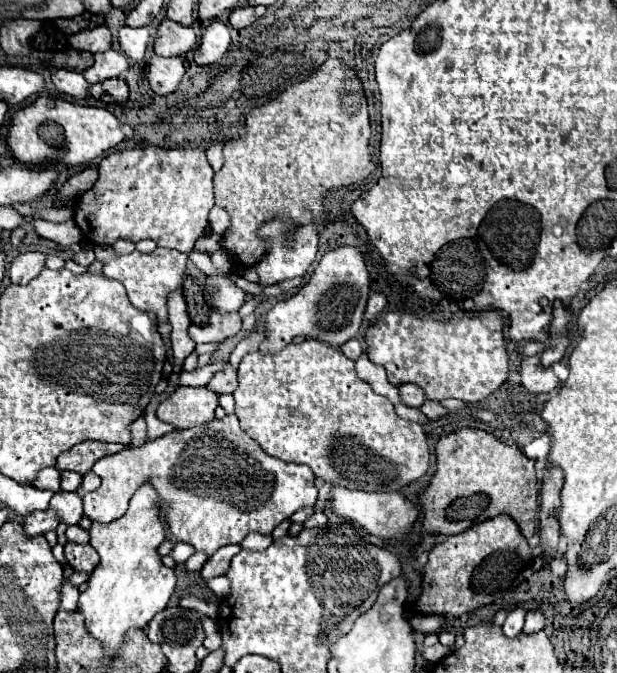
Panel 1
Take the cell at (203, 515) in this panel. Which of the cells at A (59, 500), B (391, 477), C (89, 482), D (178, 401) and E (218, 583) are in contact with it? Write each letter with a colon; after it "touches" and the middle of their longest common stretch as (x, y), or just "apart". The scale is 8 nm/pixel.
A: touches (82, 507)
B: touches (269, 454)
C: touches (100, 483)
D: touches (196, 425)
E: apart

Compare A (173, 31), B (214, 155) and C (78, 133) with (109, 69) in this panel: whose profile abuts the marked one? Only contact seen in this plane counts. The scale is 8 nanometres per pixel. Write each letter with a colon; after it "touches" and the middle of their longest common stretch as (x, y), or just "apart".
A: apart
B: apart
C: apart

